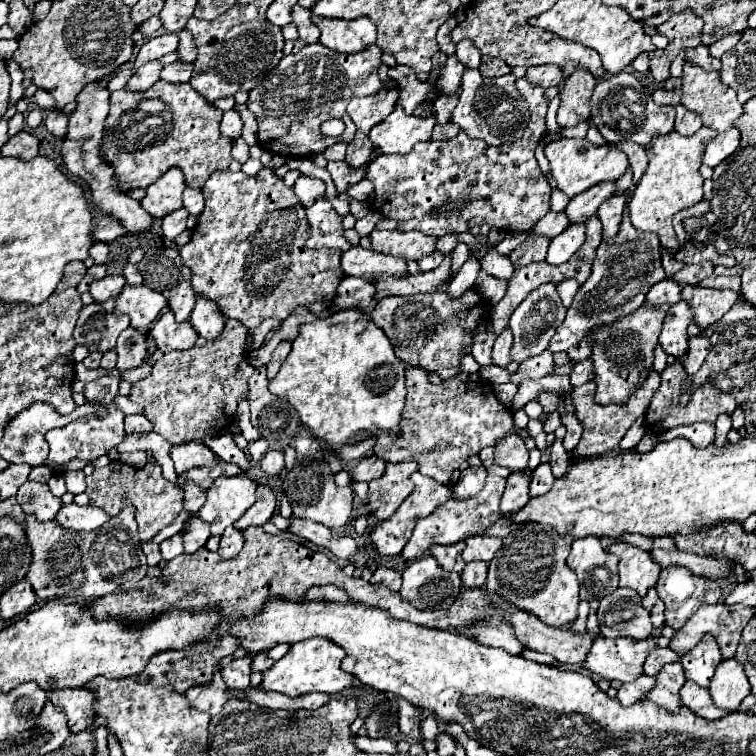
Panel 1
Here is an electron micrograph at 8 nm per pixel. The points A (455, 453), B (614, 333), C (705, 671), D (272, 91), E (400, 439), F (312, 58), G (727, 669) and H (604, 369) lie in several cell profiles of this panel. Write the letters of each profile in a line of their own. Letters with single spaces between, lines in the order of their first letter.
A E
B H
C
D F
G

